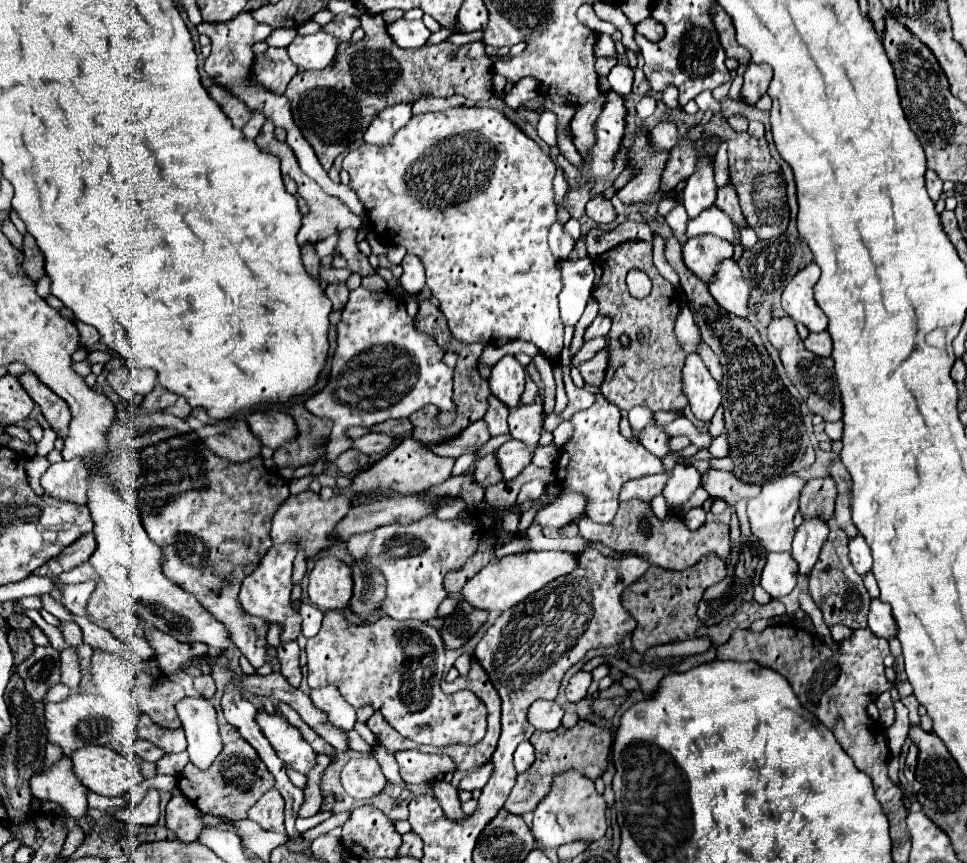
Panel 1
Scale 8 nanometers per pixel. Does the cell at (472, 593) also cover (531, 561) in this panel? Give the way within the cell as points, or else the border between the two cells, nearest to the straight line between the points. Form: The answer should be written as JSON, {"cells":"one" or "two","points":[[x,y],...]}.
{"cells":"one","points":[[509,577]]}

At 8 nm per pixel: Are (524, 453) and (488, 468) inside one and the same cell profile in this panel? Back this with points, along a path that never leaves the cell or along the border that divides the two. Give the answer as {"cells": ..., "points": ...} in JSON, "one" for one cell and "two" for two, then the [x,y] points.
{"cells":"two","points":[[494,453],[494,455],[497,456],[497,460],[504,479]]}

